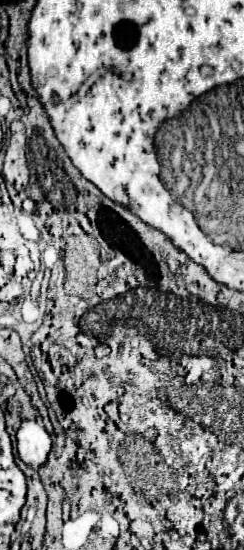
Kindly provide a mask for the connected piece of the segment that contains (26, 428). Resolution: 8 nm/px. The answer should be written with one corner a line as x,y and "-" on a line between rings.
24,421
18,429
18,457
30,467
38,469
48,461
48,453
52,449
52,437
44,429
44,425
36,421

